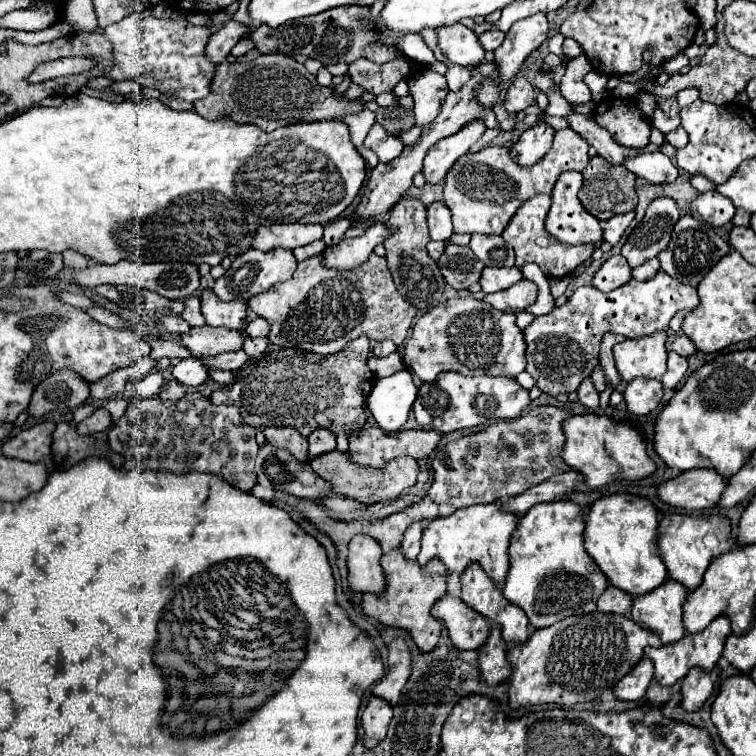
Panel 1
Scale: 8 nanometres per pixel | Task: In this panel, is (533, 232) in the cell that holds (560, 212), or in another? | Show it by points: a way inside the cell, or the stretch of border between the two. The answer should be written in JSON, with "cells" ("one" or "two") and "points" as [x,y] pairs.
{"cells":"two","points":[[552,195],[552,204],[545,220],[544,229],[560,245],[595,245]]}

